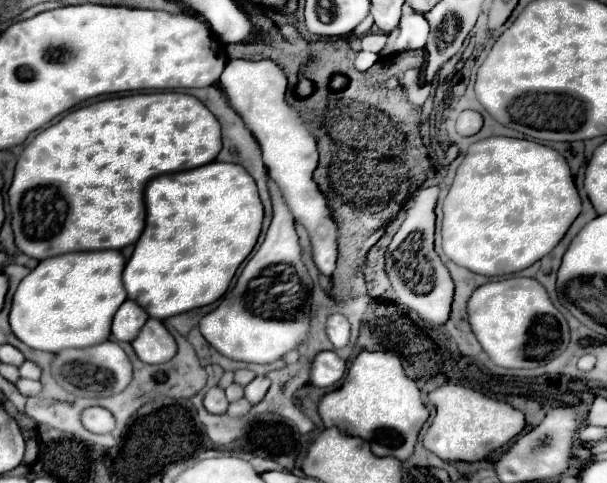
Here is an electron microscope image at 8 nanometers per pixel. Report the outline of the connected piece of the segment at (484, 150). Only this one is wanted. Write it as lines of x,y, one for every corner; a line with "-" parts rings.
492,136
468,148
444,200
444,254
476,274
502,276
550,254
580,214
580,196
566,158
534,140

